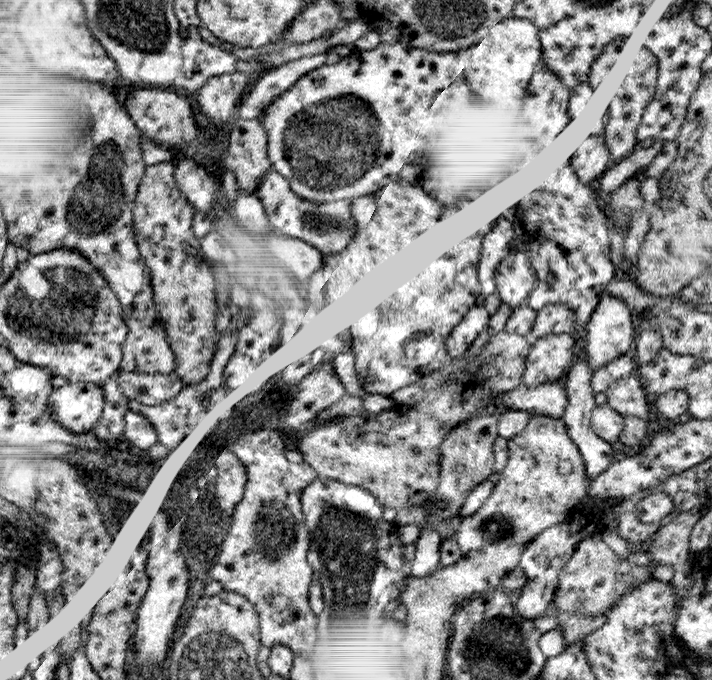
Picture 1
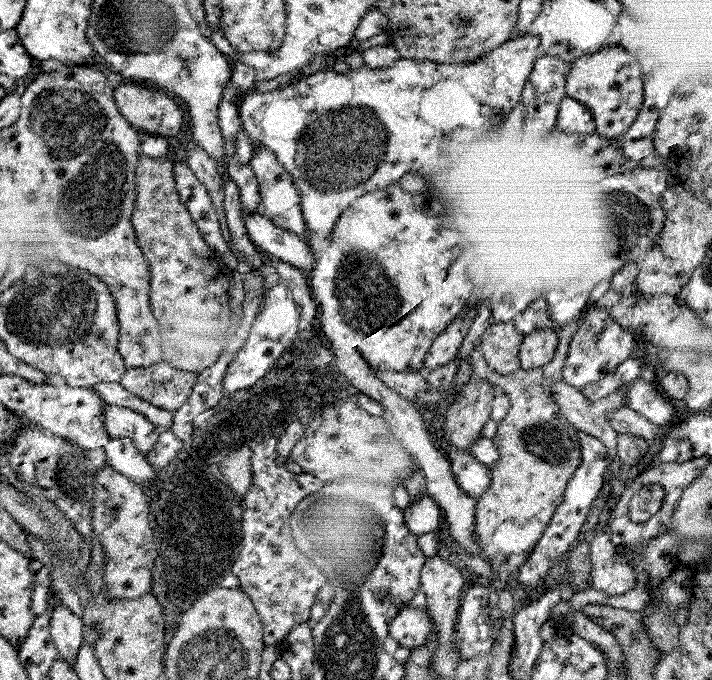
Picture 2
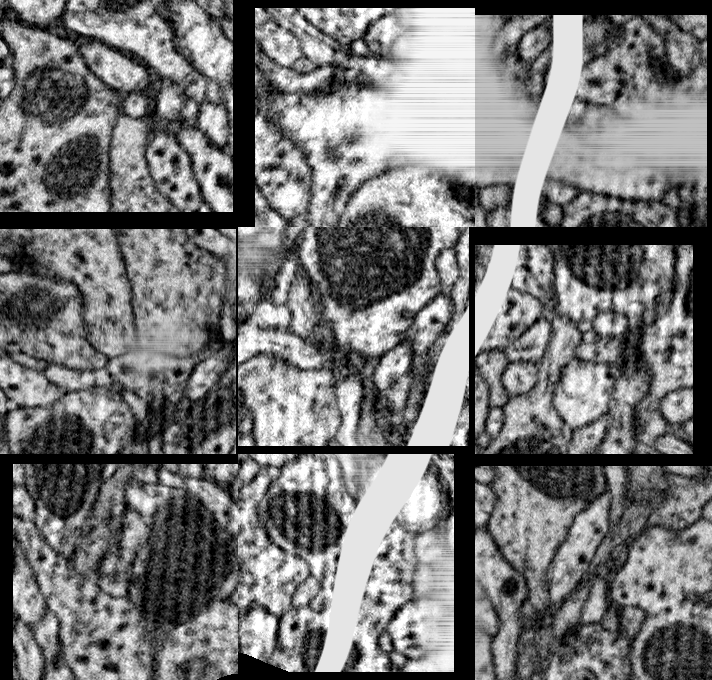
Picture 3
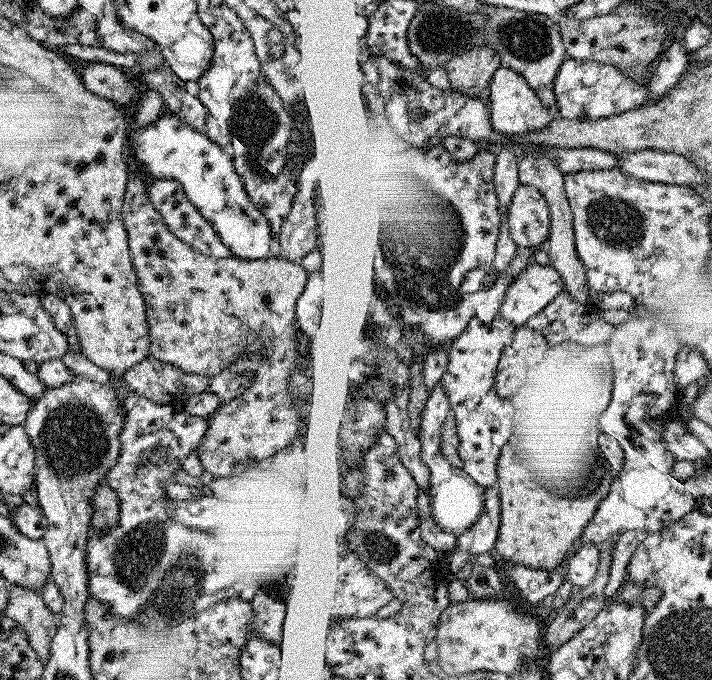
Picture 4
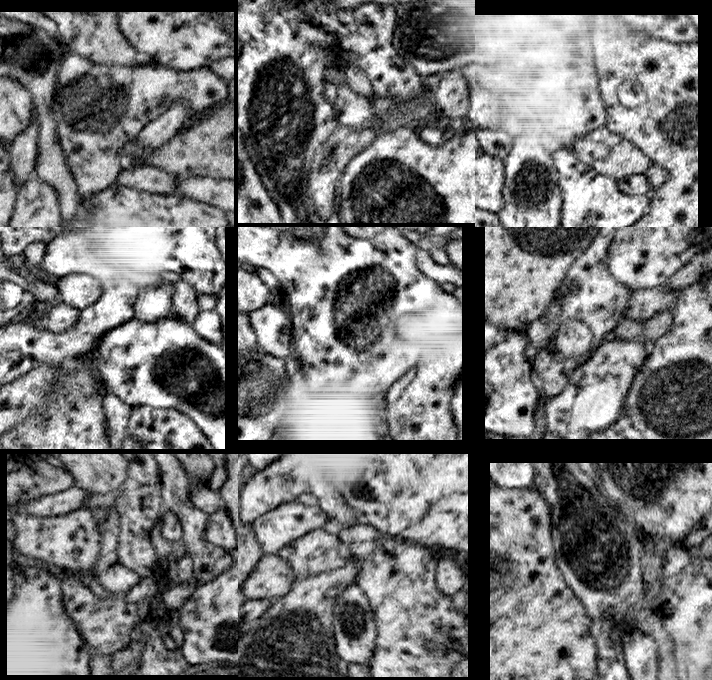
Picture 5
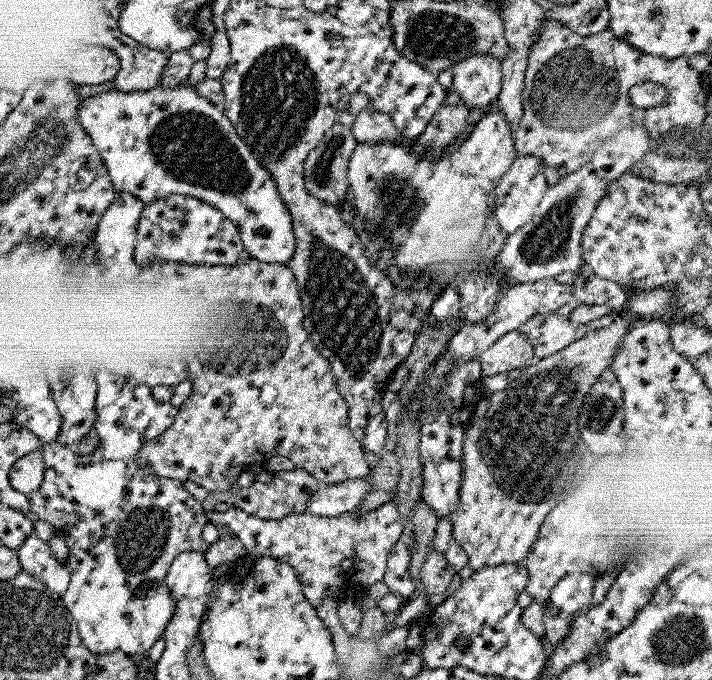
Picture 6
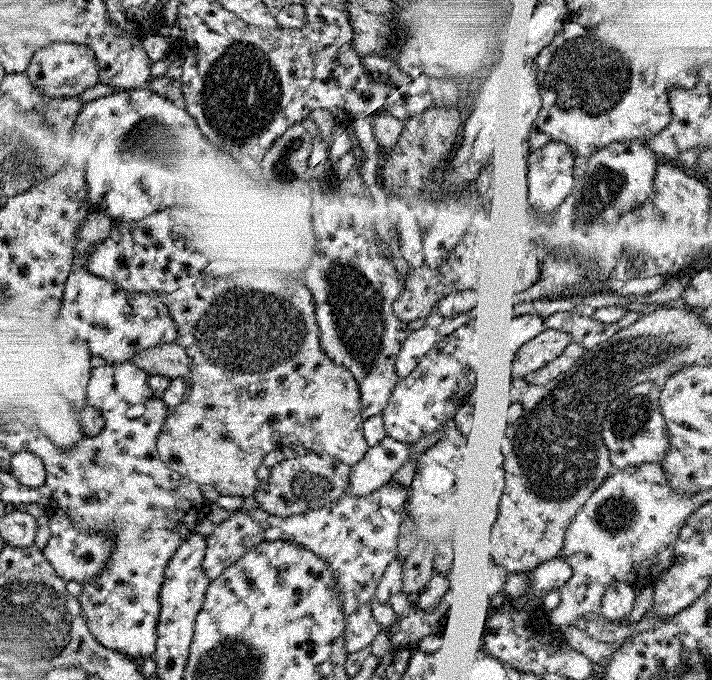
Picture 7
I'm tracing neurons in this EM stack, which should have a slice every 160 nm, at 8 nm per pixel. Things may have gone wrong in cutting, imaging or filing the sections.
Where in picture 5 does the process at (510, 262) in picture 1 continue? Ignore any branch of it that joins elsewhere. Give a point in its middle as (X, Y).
(272, 531)

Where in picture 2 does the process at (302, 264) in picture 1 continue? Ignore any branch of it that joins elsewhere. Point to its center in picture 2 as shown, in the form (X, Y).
(290, 249)

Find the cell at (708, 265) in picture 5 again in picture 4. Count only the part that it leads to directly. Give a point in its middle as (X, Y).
(705, 485)

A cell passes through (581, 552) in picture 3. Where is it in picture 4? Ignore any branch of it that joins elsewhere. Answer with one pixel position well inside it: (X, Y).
(582, 567)

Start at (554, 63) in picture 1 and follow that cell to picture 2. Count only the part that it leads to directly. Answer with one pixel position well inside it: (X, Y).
(578, 18)

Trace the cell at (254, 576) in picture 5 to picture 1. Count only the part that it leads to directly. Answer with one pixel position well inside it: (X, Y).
(550, 356)

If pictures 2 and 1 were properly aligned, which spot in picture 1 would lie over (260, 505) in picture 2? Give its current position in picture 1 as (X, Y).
(262, 502)

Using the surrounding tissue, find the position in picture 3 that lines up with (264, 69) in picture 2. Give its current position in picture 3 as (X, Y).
(276, 67)

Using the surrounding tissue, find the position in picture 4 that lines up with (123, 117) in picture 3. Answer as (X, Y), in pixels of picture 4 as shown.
(140, 145)

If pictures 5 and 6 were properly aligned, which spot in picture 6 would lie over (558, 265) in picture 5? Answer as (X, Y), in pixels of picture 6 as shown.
(548, 507)

